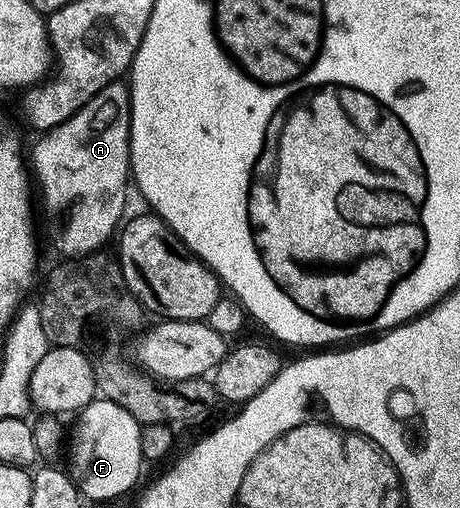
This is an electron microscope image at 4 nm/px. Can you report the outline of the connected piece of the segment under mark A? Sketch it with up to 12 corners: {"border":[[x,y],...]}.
{"border":[[111,81],[30,149],[61,258],[125,220],[132,91]]}

